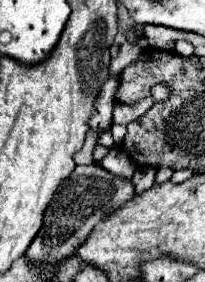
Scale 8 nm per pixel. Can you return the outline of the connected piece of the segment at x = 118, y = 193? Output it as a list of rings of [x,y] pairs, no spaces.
[[[96,163],[76,167],[74,173],[66,177],[66,181],[62,181],[58,191],[54,193],[54,199],[46,207],[42,229],[38,231],[38,237],[34,237],[34,241],[30,243],[26,255],[30,255],[32,261],[48,261],[48,263],[68,259],[96,223],[100,223],[106,215],[110,215],[114,209],[118,209],[132,197],[134,197],[132,179],[114,175]]]

